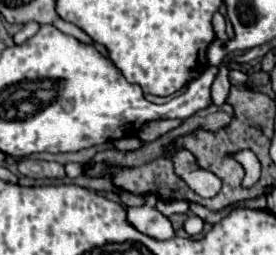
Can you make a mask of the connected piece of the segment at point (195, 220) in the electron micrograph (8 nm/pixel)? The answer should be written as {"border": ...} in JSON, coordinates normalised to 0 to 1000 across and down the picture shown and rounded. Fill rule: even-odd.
{"border":[[[688,835],[688,843],[681,843],[681,859],[667,867],[667,906],[674,906],[688,929],[717,922],[717,914],[732,906],[732,859],[725,859],[725,851],[710,851],[703,835]]]}

